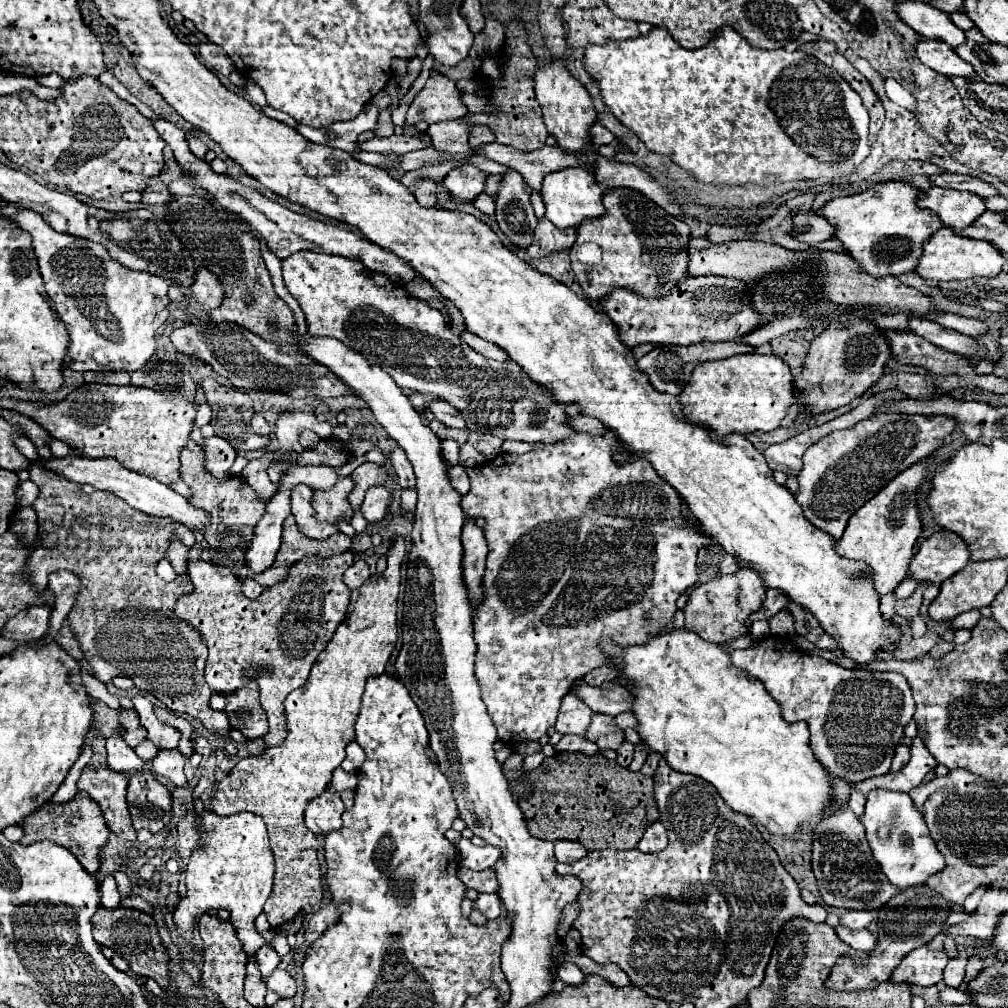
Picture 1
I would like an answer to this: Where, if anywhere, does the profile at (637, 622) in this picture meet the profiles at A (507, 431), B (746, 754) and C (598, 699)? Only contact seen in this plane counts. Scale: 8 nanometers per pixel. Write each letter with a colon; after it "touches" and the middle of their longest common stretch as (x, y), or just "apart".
A: touches (561, 442)
B: touches (626, 645)
C: touches (573, 683)

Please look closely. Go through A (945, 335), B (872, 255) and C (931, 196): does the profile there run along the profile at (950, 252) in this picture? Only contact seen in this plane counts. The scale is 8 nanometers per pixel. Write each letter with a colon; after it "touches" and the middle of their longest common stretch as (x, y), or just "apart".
A: apart
B: touches (921, 247)
C: touches (951, 228)

